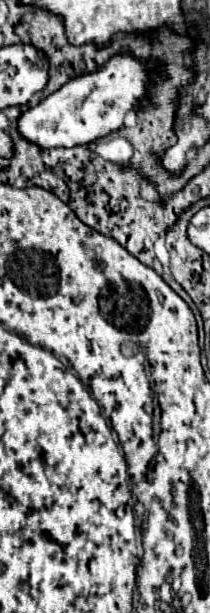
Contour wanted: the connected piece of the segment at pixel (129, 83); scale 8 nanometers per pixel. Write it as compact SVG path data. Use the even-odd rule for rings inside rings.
M130 56L110 58L98 72L78 76L58 92L46 96L38 106L28 108L18 118L18 132L38 148L72 148L90 144L124 126L124 114L130 112L148 88L146 66Z

